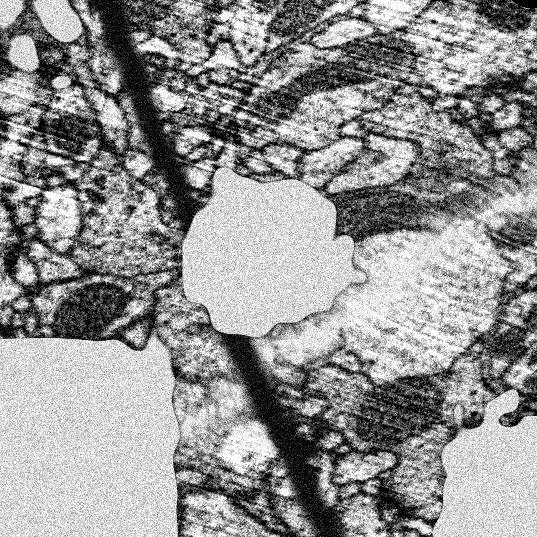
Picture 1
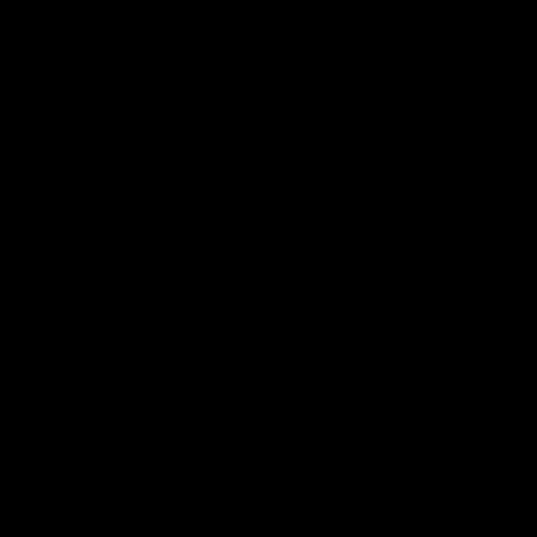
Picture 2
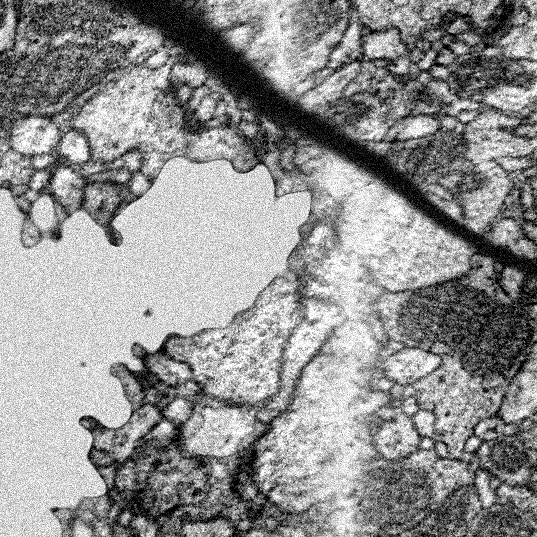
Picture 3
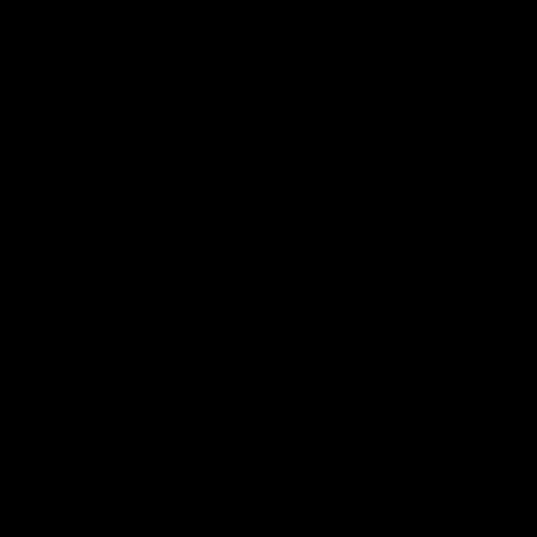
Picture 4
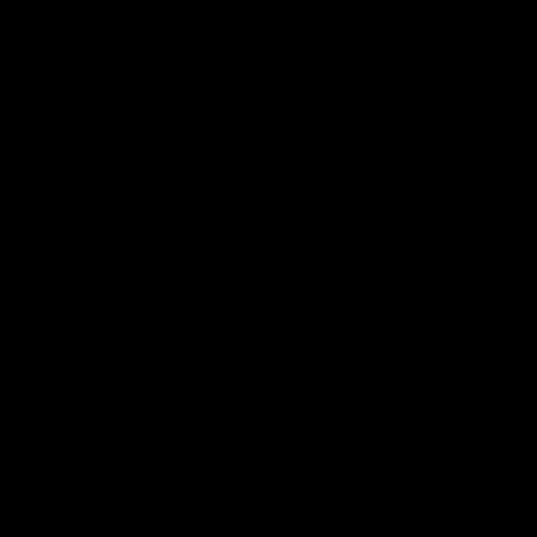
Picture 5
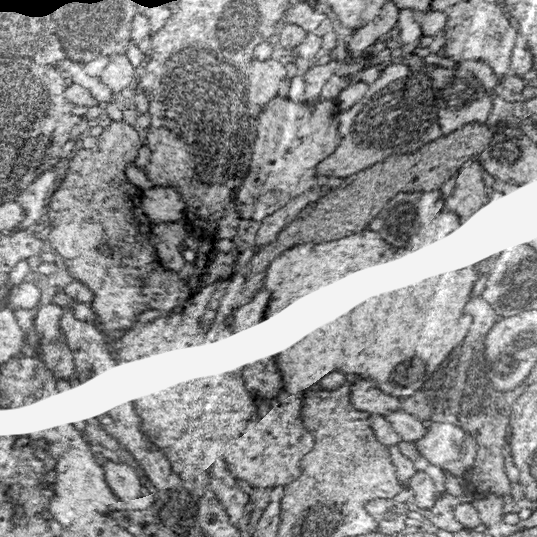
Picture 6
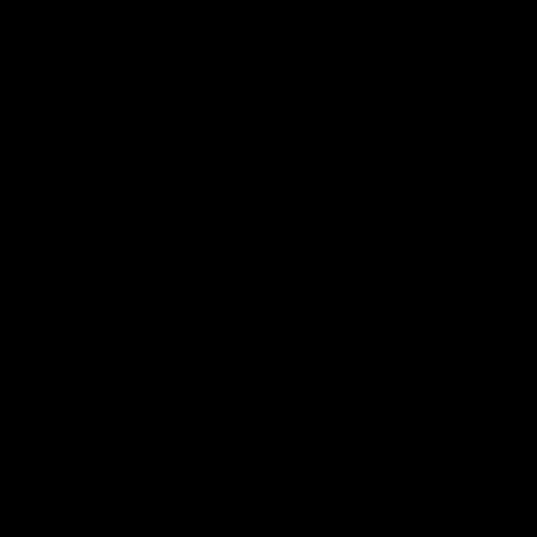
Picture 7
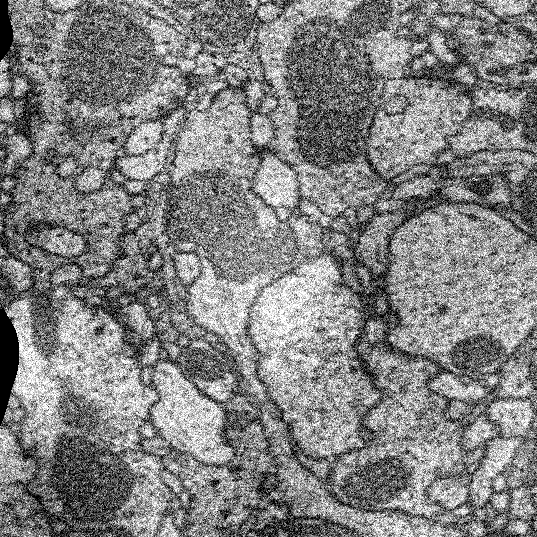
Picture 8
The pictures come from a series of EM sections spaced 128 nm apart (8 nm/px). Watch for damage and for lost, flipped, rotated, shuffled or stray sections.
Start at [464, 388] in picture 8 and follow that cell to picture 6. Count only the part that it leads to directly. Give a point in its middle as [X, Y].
[366, 398]

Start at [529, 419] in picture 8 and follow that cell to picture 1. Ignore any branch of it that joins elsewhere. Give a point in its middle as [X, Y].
[353, 469]

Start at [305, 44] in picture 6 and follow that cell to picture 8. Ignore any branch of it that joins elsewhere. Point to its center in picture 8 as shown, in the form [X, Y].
[443, 22]

